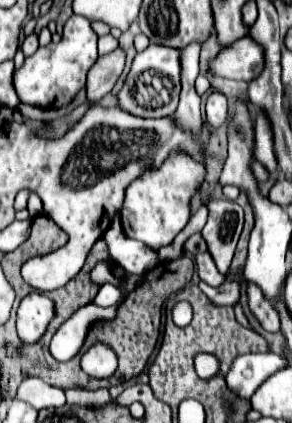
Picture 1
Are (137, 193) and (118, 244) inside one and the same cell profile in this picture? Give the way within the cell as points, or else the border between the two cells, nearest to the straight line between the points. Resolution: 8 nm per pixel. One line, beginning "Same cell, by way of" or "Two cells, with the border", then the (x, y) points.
Two cells, with the border (119, 214), (126, 237), (141, 241), (152, 251), (158, 252)

